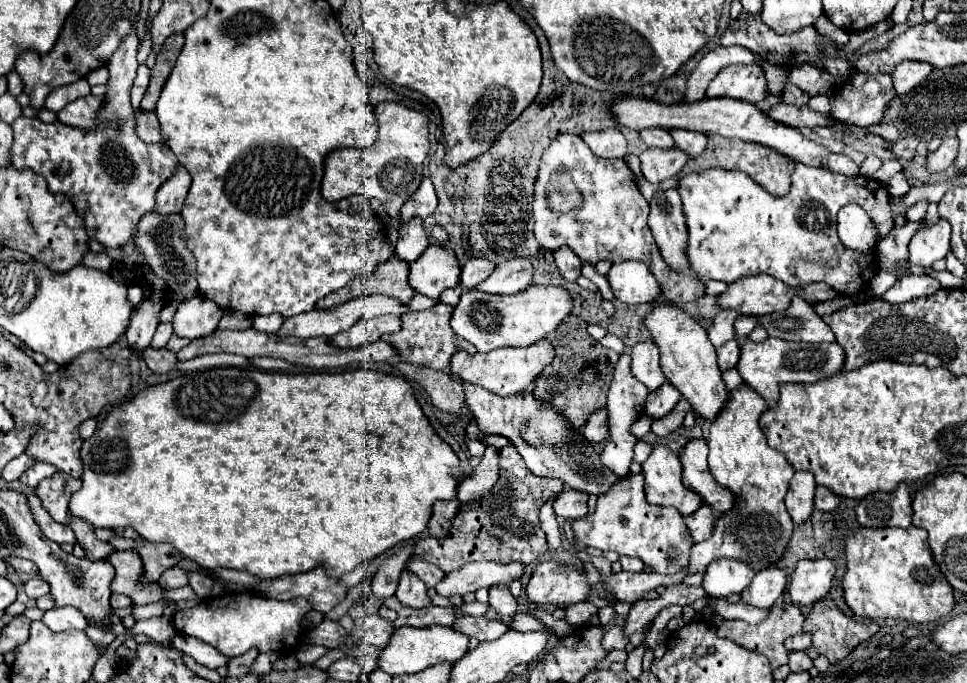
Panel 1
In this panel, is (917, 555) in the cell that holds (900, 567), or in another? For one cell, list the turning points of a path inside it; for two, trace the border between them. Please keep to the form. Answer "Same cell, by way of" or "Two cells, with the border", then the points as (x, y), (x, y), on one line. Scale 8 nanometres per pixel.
Same cell, by way of (909, 563)

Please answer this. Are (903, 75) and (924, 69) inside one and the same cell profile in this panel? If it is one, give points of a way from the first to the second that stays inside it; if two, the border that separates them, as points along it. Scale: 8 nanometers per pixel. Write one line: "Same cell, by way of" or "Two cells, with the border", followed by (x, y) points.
Same cell, by way of (913, 75)

